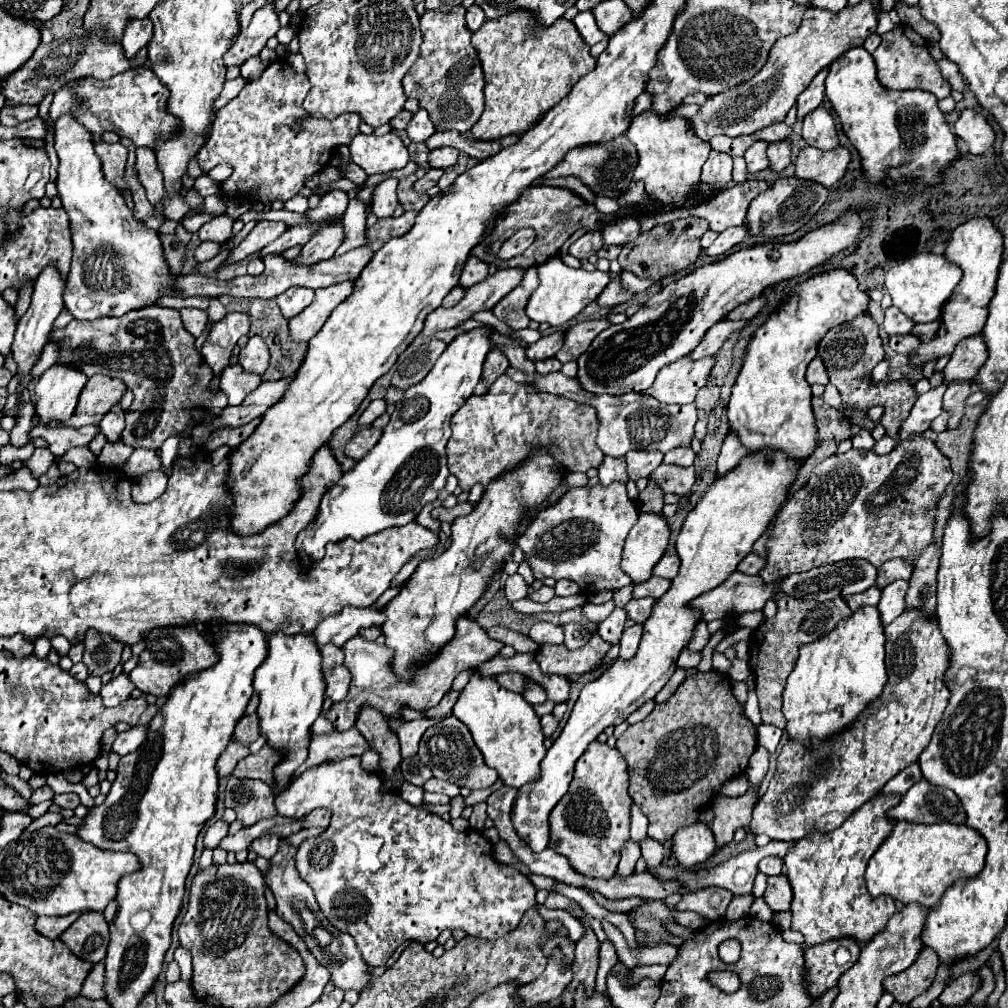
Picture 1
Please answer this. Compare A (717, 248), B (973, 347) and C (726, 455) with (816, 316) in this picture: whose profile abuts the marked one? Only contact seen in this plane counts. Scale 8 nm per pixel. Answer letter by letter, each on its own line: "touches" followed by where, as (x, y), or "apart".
A: apart
B: apart
C: touches (740, 439)

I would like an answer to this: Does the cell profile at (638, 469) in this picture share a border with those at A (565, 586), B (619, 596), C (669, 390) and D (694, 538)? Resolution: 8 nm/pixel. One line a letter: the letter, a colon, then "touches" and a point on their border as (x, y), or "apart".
A: apart
B: apart
C: apart
D: apart

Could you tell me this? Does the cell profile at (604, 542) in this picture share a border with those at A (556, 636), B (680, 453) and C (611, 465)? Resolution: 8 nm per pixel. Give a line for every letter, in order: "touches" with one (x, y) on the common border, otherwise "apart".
A: apart
B: apart
C: touches (612, 482)

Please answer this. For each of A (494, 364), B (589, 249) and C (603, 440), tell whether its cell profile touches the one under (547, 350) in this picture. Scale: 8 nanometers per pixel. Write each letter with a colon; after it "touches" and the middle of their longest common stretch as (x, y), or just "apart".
A: apart
B: apart
C: touches (528, 358)

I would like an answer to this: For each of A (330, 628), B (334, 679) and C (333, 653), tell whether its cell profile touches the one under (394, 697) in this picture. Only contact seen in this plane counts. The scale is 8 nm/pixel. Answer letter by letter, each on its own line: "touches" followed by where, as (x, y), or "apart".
A: touches (349, 640)
B: touches (349, 684)
C: touches (344, 655)

